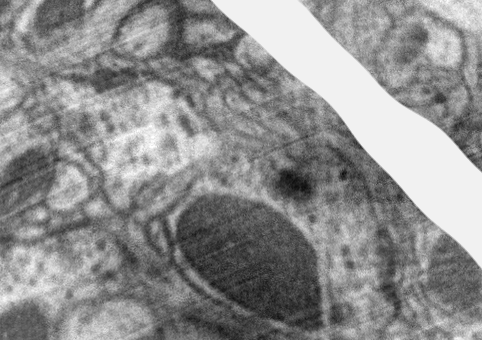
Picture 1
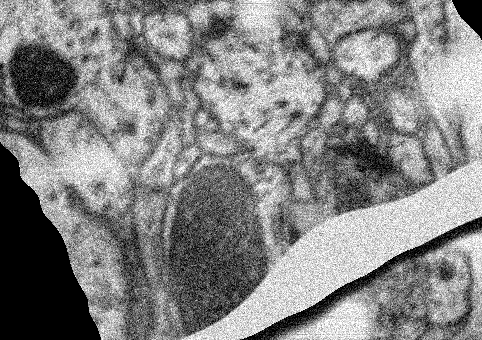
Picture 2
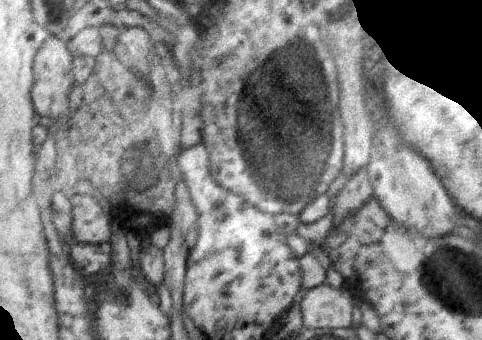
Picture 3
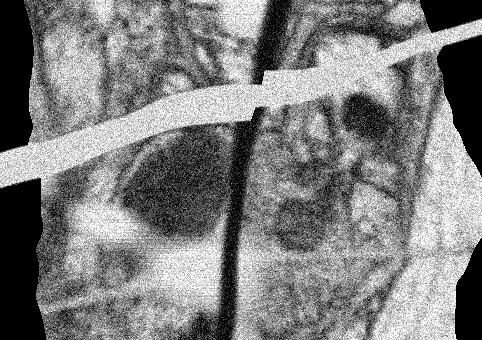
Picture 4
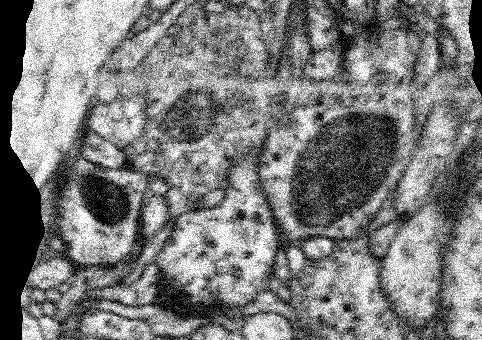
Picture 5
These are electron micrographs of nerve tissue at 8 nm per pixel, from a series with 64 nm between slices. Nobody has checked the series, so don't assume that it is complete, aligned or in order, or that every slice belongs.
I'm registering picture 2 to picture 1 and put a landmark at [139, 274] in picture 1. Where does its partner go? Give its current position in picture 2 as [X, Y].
[145, 162]

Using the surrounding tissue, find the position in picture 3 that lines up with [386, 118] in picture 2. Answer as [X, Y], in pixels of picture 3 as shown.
[117, 256]

